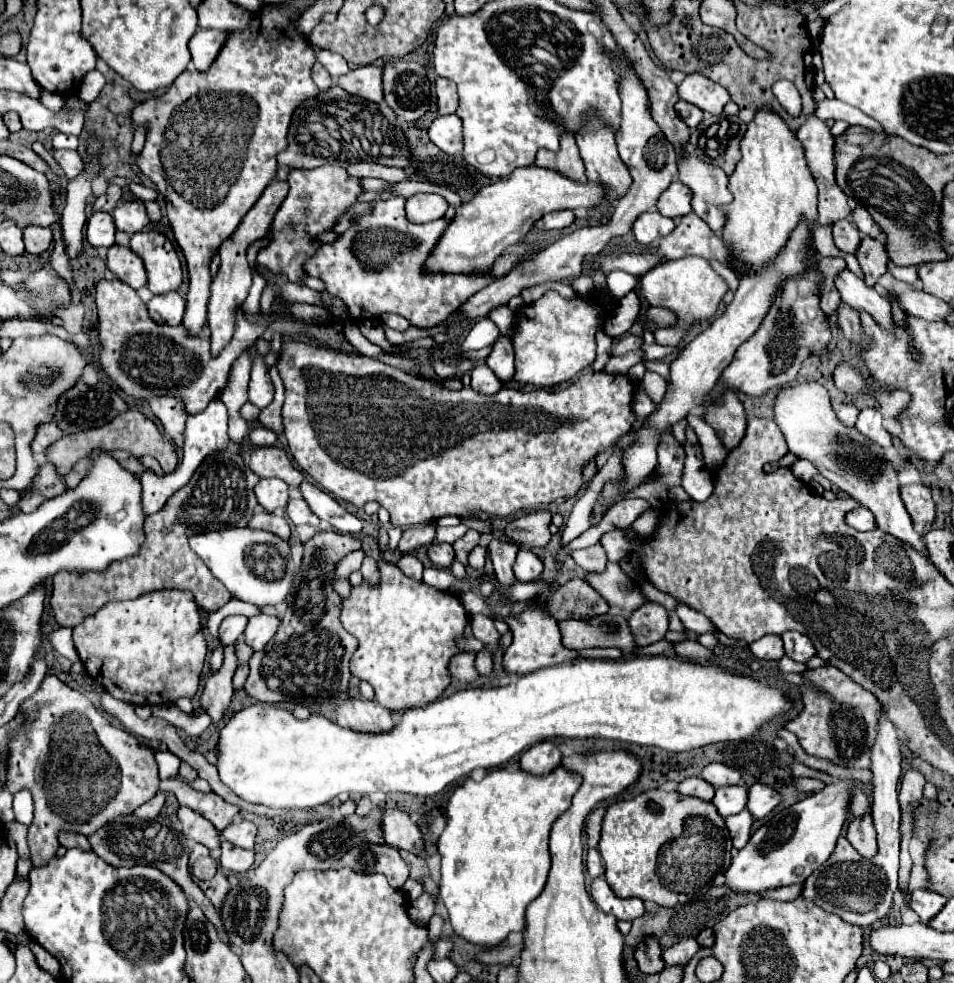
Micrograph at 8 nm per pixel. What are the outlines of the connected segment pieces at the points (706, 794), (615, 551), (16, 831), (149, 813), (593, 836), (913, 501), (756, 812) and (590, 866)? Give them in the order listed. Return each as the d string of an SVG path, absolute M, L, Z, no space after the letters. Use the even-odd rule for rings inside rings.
M689 777L689 779L685 779L679 785L679 793L693 795L693 797L699 797L703 801L711 801L713 799L713 793L715 793L715 787L709 785L703 777Z
M613 529L613 531L607 531L601 535L599 543L603 545L605 553L607 553L607 559L613 561L613 563L619 563L625 555L629 555L637 545L635 543L629 543L625 533L621 529Z
M13 821L13 823L7 823L5 825L5 833L15 841L17 845L17 851L21 857L29 857L29 847L27 847L27 827Z
M159 791L151 801L147 801L145 805L141 805L135 811L135 817L139 817L139 819L155 819L161 813L161 807L165 805L165 799L167 799L167 795L163 791Z
M597 807L591 811L591 815L587 817L587 845L589 847L597 847L599 843L599 837L601 837L601 821L603 821L603 815L605 815L605 809L603 807Z
M917 483L901 487L901 499L913 519L913 523L931 525L935 519L935 503L931 499L931 489Z
M755 783L751 789L749 789L749 803L747 803L747 809L753 813L755 819L763 819L765 815L769 815L781 801L781 795L769 787L769 785L761 785L761 783Z
M589 849L587 851L587 873L589 873L589 877L603 877L603 873L605 873L605 867L603 867L603 859L601 859L601 855L599 855L599 851L597 849Z

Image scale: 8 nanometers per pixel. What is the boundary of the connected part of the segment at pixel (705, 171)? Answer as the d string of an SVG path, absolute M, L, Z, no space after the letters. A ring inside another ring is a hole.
M683 153L677 163L681 181L693 191L693 211L719 233L725 227L725 211L721 207L731 201L727 175L691 153Z

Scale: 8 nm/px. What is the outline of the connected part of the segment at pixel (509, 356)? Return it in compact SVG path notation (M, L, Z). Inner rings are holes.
M499 337L495 341L495 347L487 359L489 369L499 377L501 383L509 383L513 381L513 373L515 373L515 353L513 353L513 345L509 339Z

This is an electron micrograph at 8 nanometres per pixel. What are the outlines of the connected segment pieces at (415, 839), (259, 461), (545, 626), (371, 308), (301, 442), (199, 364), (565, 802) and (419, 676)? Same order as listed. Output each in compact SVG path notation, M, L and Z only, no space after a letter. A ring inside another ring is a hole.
M385 809L381 819L381 829L383 829L383 839L387 845L399 847L411 853L421 853L423 835L405 811Z
M257 447L251 453L249 469L257 477L277 477L283 479L291 487L299 487L305 475L293 467L285 449L281 447Z
M535 597L535 599L531 599L529 607L521 615L517 615L517 617L505 617L505 623L513 631L513 643L509 645L509 649L503 655L503 669L509 675L525 675L525 673L531 673L531 671L537 671L537 669L543 669L543 667L553 667L553 665L563 663L569 657L610 658L614 660L622 657L622 652L618 648L593 648L581 651L569 651L569 649L565 649L561 645L558 621L555 621L543 609L543 605L537 605L537 603L543 603L543 601L539 597Z
M393 195L387 201L373 201L371 207L373 207L373 211L369 215L361 215L355 221L355 225L351 225L345 233L341 233L333 243L323 243L321 247L317 247L317 253L313 253L313 257L309 257L309 261L305 261L305 273L321 279L325 283L327 293L339 297L347 305L349 317L353 321L379 319L383 313L397 313L397 315L405 317L407 321L411 321L413 327L419 327L419 329L435 327L441 321L445 321L457 309L457 305L465 303L473 293L483 289L483 285L489 285L489 283L505 277L509 271L517 269L523 261L529 261L543 249L543 245L519 241L517 245L511 245L511 249L505 251L489 269L481 269L481 273L431 273L425 269L425 261L437 247L437 241L441 239L443 231L447 229L449 219L437 219L437 221L431 221L425 225L415 225L415 223L407 221L405 197L399 197L399 195ZM379 227L391 227L401 233L409 233L409 235L417 237L421 241L421 245L419 245L419 249L411 249L411 251L397 255L393 261L389 261L389 265L385 269L381 269L377 273L369 273L369 271L361 269L361 261L353 255L351 245L353 245L353 237L359 231L379 229Z
M287 341L283 343L283 351L277 361L279 375L285 385L285 403L281 409L283 417L283 435L287 439L289 451L297 465L313 477L313 481L323 487L327 493L335 495L337 499L349 501L355 507L363 507L367 501L379 501L391 515L391 525L407 529L411 525L427 523L429 519L439 519L445 515L457 515L461 519L471 517L473 513L487 513L491 517L509 517L515 515L521 509L539 509L547 507L553 499L563 497L569 499L581 489L581 471L589 463L591 457L601 453L603 449L617 443L617 439L629 431L629 427L635 421L633 413L633 393L635 383L631 383L625 375L607 375L607 373L595 373L585 371L579 379L569 383L565 389L559 391L547 391L547 389L533 389L533 391L519 391L503 387L495 395L481 395L475 393L471 387L463 387L461 391L449 391L433 381L423 381L417 375L399 371L391 365L385 365L381 361L369 359L365 355L343 355L329 349L313 347L303 341Z
M119 279L99 281L97 311L97 331L101 343L99 363L107 377L133 399L145 401L161 395L181 397L189 415L205 411L209 401L221 395L221 391L227 387L233 361L249 345L253 345L269 325L261 311L255 323L251 323L245 313L237 313L237 333L233 333L233 341L229 341L229 345L225 345L225 349L213 357L209 353L209 325L203 325L201 333L191 337L183 325L169 327L153 321L147 313L147 305L137 297L135 289L121 283Z
M553 741L533 745L521 757L521 769L525 771L519 769L511 773L507 769L497 769L487 773L481 781L467 779L461 787L455 789L455 793L447 803L447 827L439 837L439 855L441 855L439 895L443 905L447 907L453 931L471 943L499 945L511 931L523 931L525 909L535 897L539 897L539 893L547 883L547 873L551 867L549 859L551 825L561 813L569 809L571 799L581 785L581 775L575 775L563 765L559 765L561 757L563 755L559 751L559 745Z
M383 559L377 565L379 565L379 581L369 583L363 579L359 585L351 587L349 597L343 599L341 623L343 623L345 631L355 635L359 641L359 647L353 653L351 665L349 665L351 675L373 685L375 701L389 711L425 707L425 705L433 703L451 683L451 673L447 667L449 667L451 657L461 651L457 647L457 639L463 637L463 631L469 623L467 611L453 593L439 591L423 581L409 579L393 563L387 563ZM415 593L425 593L425 601ZM423 645L425 645L425 659L417 659L417 655L423 651L421 649Z

